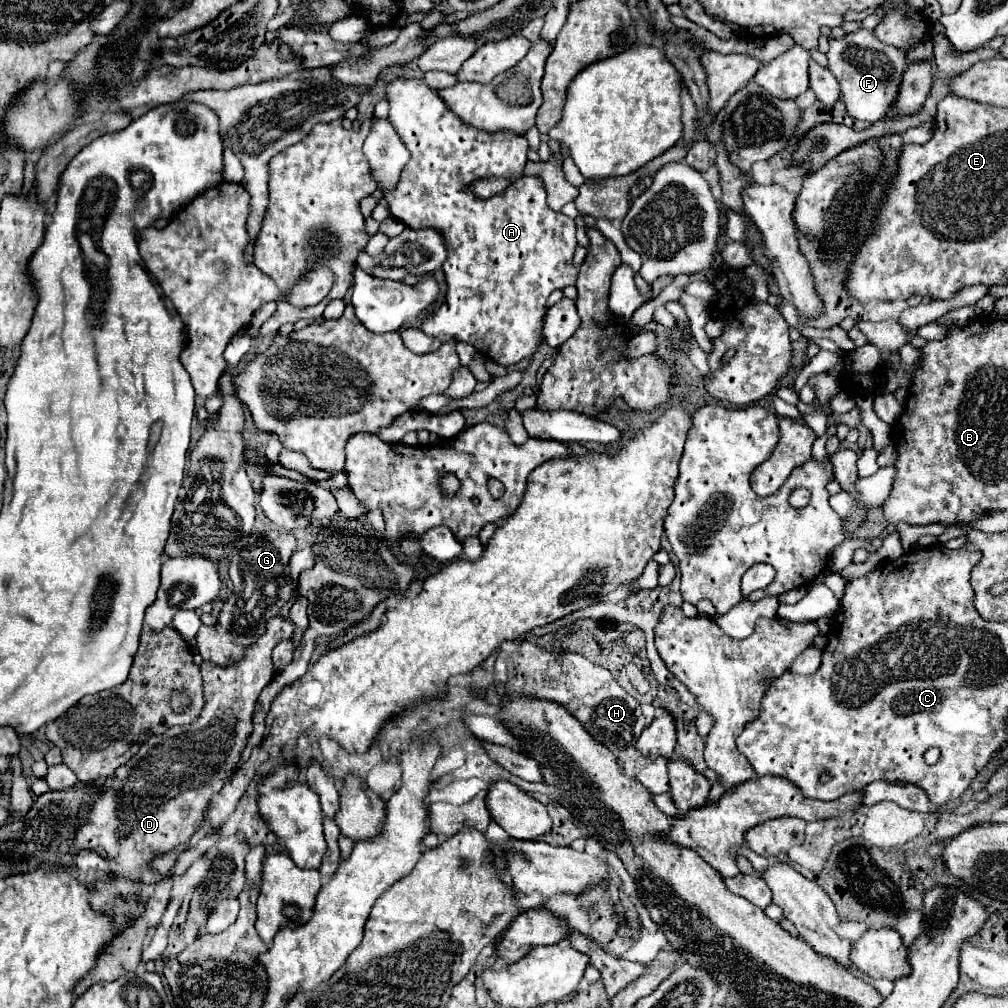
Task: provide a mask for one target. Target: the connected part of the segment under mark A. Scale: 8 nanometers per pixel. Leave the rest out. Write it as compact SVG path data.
M395 80L387 86L387 100L391 106L389 122L411 152L397 186L393 190L385 190L389 212L411 230L437 230L445 238L445 248L449 252L443 264L447 280L445 302L431 314L431 318L423 320L421 330L441 342L467 342L501 366L511 366L523 358L531 358L543 342L543 320L547 314L545 302L549 294L553 290L563 290L577 280L577 268L573 266L573 252L577 248L575 222L547 206L547 192L539 180L515 180L505 192L491 200L481 200L467 192L467 186L475 180L489 176L511 178L521 172L527 162L529 148L525 136L511 132L485 132L469 124L461 124L461 120L445 108L443 100L421 80Z

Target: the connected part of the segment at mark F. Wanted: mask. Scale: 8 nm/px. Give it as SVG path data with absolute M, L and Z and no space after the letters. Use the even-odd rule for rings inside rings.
M859 30L855 34L847 34L841 40L829 40L829 52L827 52L829 70L837 78L843 102L853 118L877 122L887 116L889 108L893 108L897 100L901 76L907 64L905 56L907 48L895 48L891 44L883 44L881 40L875 38L871 30Z

